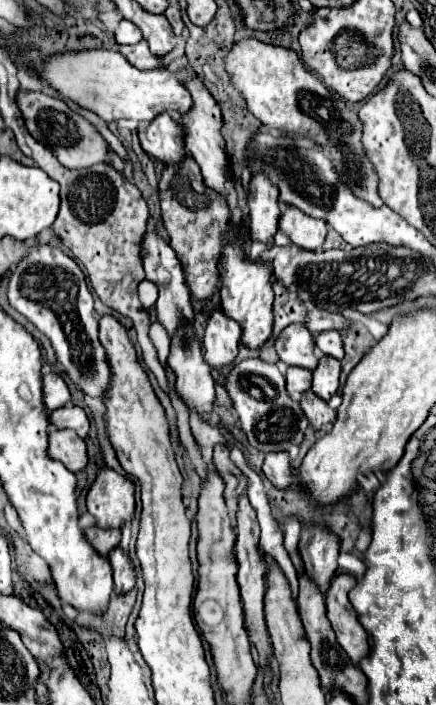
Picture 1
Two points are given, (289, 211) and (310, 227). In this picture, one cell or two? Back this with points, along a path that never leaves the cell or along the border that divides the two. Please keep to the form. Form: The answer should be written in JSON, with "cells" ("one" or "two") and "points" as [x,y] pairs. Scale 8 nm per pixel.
{"cells":"one","points":[[298,220]]}

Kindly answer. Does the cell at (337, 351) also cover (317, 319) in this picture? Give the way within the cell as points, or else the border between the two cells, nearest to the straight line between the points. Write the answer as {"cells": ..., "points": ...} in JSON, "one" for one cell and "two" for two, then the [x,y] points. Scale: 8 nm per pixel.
{"cells":"two","points":[[315,337],[317,336],[317,334],[321,334],[325,331],[337,330],[340,332]]}

